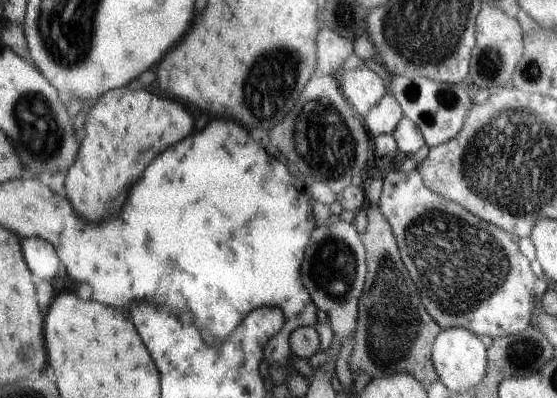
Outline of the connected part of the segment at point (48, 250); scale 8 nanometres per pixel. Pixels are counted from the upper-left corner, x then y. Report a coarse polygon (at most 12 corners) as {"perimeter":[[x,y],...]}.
{"perimeter":[[23,238],[27,265],[45,280],[59,277],[63,260],[52,242]]}

